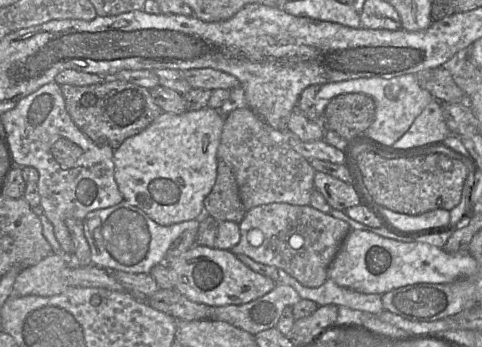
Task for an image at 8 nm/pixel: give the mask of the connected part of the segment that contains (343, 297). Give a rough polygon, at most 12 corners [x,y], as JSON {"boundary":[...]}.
{"boundary":[[278,268],[279,281],[319,306],[335,304],[372,314],[384,311],[382,295],[339,286],[302,285]]}

